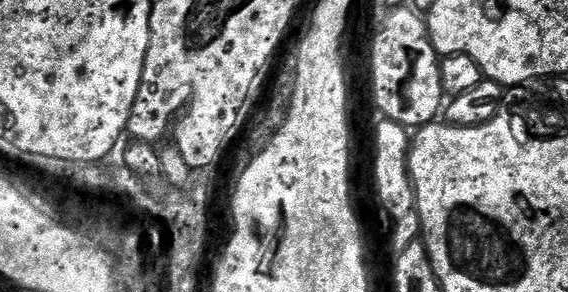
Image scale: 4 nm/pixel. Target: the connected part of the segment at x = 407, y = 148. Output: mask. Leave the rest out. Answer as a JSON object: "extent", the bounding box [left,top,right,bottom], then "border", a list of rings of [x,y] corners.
{"extent":[375,118,420,253],"border":[[[383,118],[378,121],[380,124],[375,128],[375,192],[379,195],[379,200],[383,203],[385,211],[391,215],[391,224],[395,229],[391,232],[392,249],[396,253],[405,250],[414,240],[420,239],[419,231],[419,211],[415,201],[415,187],[411,184],[411,175],[409,174],[409,154],[411,153],[412,133],[397,122]]]}

